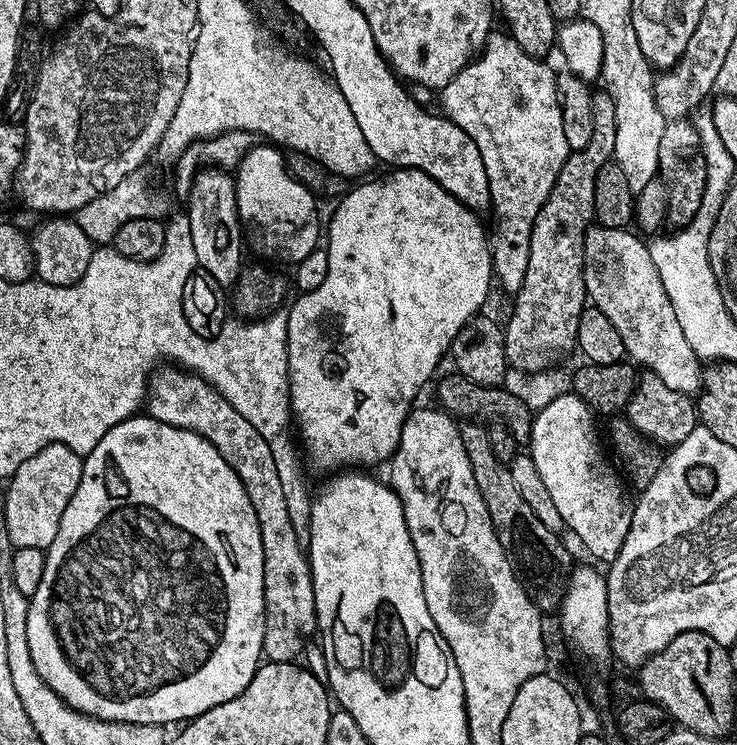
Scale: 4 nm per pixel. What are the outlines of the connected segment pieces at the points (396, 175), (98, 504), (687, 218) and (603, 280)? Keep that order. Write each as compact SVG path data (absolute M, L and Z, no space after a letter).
M401 168L387 173L381 180L372 180L369 184L360 184L353 187L341 196L336 205L336 213L332 221L326 224L326 247L330 270L326 270L326 278L318 290L299 293L288 313L288 385L292 399L292 416L294 424L300 427L304 435L302 448L306 453L306 460L322 471L331 473L333 470L368 470L371 464L380 464L391 461L396 452L398 442L402 438L402 426L406 422L408 413L413 411L412 399L420 392L420 387L437 375L436 367L440 359L449 355L454 338L470 317L477 315L480 308L488 300L488 291L494 288L494 273L492 271L492 249L490 236L480 225L475 211L466 205L454 194L450 194L434 178L416 168Z
M137 414L129 416L128 419L118 422L114 430L110 430L102 437L102 442L90 450L88 456L83 457L82 478L78 482L78 490L74 490L74 498L70 498L70 506L66 506L66 514L62 514L62 522L58 522L58 534L54 534L54 542L44 553L46 558L46 570L42 570L42 582L34 590L34 594L28 601L28 617L26 618L26 642L30 650L30 658L38 670L38 674L62 698L72 707L73 712L81 712L84 716L93 716L99 720L109 720L110 722L122 722L123 724L162 724L171 726L187 722L196 716L201 716L206 710L218 706L222 702L230 702L246 686L250 686L250 678L254 678L257 668L262 663L262 653L264 651L264 559L262 558L262 534L258 530L258 514L254 514L254 506L250 506L250 498L234 470L230 470L230 462L206 442L198 434L190 430L182 430L178 426L170 426L166 422L158 422L153 416L147 414Z
M691 119L670 120L665 123L662 130L662 142L658 142L658 179L663 187L666 197L666 220L673 229L679 230L684 225L690 223L694 218L694 214L698 214L698 210L702 206L702 194L706 190L706 182L708 181L708 171L706 170L706 158L704 157L704 145L700 143L700 132L692 125Z
M589 227L588 231L584 234L584 291L587 299L590 301L591 307L597 308L602 314L606 314L611 325L618 330L618 335L622 338L627 355L637 365L645 364L643 367L647 371L653 372L658 378L662 378L662 382L666 382L666 386L670 386L670 390L678 390L684 396L695 397L702 387L702 361L700 357L694 354L694 350L690 350L690 342L686 342L686 334L682 334L682 326L678 326L678 314L674 314L674 306L670 306L670 298L666 294L666 286L662 286L662 278L658 278L658 270L654 266L654 258L650 258L650 250L647 243L643 239L640 241L639 238L641 239L635 231L628 228Z

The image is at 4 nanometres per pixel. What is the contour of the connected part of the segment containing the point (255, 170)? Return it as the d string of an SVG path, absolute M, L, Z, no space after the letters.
M264 142L261 148L252 146L241 158L234 172L236 182L236 210L240 215L243 235L260 252L276 256L285 260L288 266L295 265L296 261L306 258L321 243L322 220L316 213L316 200L314 192L307 188L302 182L295 179L285 164L285 153L279 147Z

